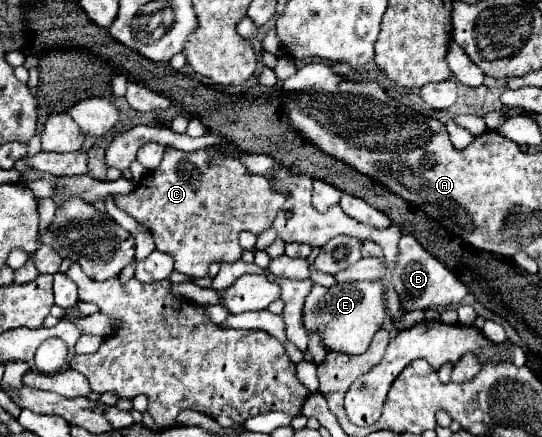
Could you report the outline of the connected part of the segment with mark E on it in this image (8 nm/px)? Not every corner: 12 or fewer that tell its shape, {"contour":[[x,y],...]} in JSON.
{"contour":[[379,281],[313,283],[303,327],[361,355],[385,317]]}

